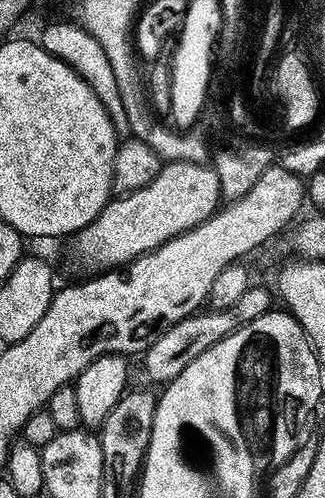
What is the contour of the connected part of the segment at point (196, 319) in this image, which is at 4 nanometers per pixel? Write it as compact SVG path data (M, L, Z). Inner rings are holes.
M256 285L249 286L246 293L234 305L230 305L224 310L200 311L195 315L180 319L174 326L168 327L157 336L155 342L143 354L142 360L144 359L144 371L147 377L160 383L159 385L167 384L176 379L182 373L182 369L194 357L205 352L210 345L216 344L218 340L224 339L230 332L244 327L250 321L256 320L257 317L270 311L274 305L274 295L270 289L269 291L264 287L256 287Z

